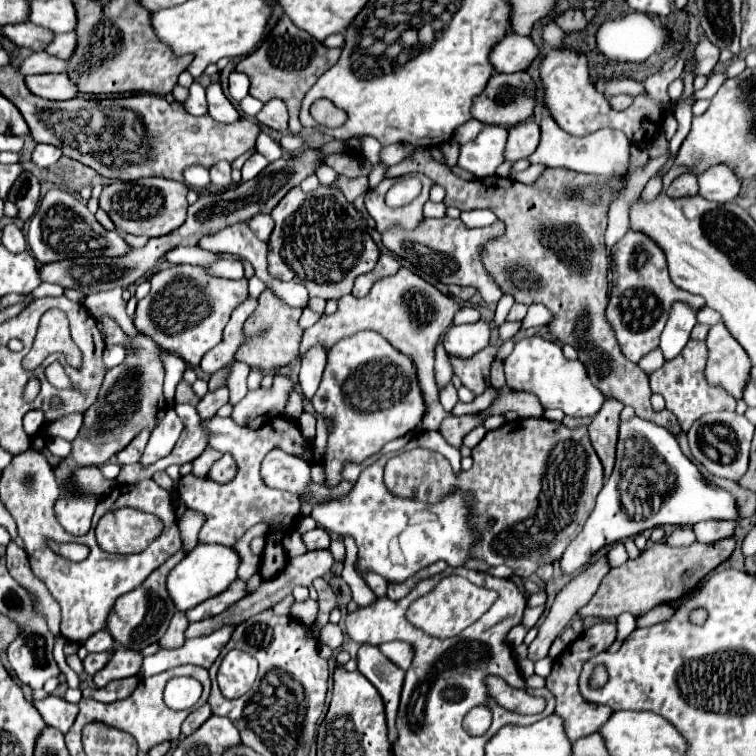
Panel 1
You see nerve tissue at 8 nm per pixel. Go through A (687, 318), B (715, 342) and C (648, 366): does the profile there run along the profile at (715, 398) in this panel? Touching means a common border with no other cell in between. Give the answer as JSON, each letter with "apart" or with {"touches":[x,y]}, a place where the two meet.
{"A":{"touches":[680,352]},"B":{"touches":[715,383]},"C":{"touches":[657,369]}}

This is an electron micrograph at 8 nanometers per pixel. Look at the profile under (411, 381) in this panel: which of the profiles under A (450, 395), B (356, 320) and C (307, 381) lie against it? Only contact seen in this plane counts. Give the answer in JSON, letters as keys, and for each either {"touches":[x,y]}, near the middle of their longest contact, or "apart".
{"A":"apart","B":{"touches":[398,351]},"C":{"touches":[322,374]}}

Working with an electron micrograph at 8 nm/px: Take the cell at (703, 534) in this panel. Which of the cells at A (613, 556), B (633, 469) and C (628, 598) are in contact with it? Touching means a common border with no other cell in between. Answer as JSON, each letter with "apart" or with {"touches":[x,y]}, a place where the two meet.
{"A":"apart","B":{"touches":[714,519]},"C":{"touches":[714,542]}}

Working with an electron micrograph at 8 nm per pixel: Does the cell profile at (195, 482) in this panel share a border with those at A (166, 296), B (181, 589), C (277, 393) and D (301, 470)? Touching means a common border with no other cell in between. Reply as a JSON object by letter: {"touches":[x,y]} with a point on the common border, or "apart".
{"A":"apart","B":{"touches":[215,543]},"C":{"touches":[236,422]},"D":{"touches":[262,477]}}

